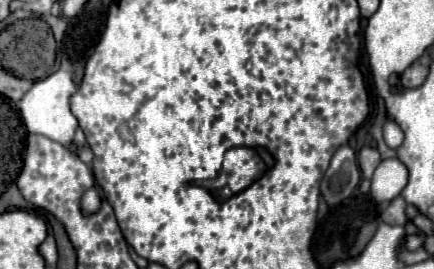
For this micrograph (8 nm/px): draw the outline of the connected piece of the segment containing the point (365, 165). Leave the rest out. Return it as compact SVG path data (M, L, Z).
M361 148L361 152L359 152L359 168L361 168L363 178L371 178L371 174L377 168L379 162L381 162L381 156L379 156L379 152L375 148Z

